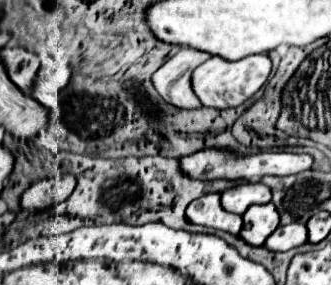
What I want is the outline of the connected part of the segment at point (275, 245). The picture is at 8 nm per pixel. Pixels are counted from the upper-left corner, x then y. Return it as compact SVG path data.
M287 224L279 226L267 240L265 248L271 252L287 252L291 248L297 248L307 242L307 228L305 224Z

